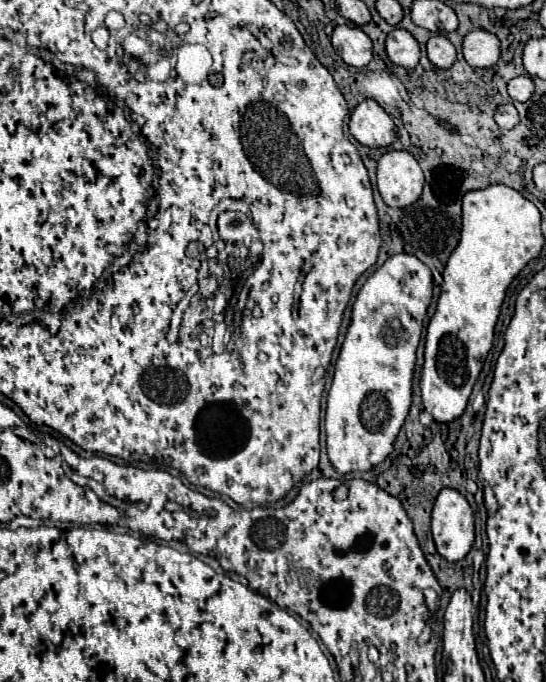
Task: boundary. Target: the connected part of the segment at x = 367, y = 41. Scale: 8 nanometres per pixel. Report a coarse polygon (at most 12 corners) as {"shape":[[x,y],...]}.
{"shape":[[353,24],[337,26],[333,48],[345,64],[365,68],[371,38]]}

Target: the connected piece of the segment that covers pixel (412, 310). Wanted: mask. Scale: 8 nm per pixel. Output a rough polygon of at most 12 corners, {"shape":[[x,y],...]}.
{"shape":[[431,270],[361,286],[327,394],[339,476],[379,466],[409,414]]}

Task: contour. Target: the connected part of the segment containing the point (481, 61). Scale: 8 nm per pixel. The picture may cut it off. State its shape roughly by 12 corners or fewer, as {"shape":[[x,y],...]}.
{"shape":[[473,30],[463,40],[471,68],[491,68],[499,60],[499,38]]}

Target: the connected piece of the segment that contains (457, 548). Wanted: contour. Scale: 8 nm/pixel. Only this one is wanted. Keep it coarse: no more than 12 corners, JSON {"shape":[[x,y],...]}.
{"shape":[[443,488],[431,530],[437,552],[459,562],[473,546],[473,510]]}

